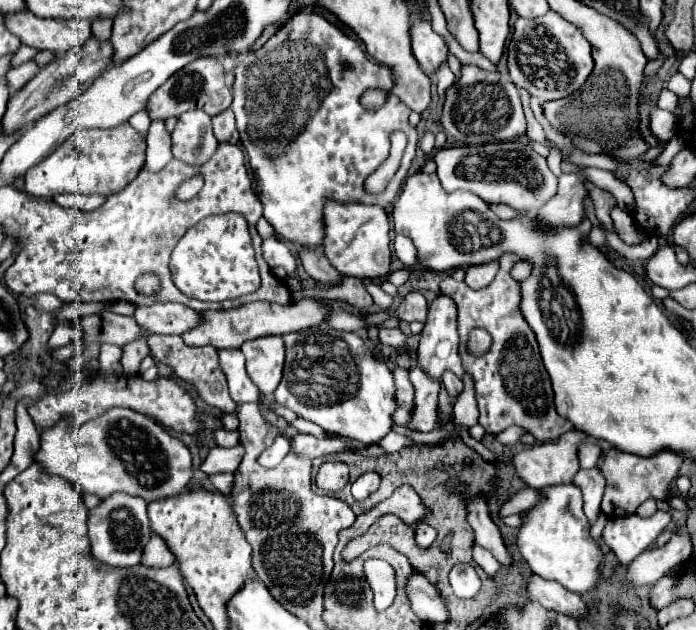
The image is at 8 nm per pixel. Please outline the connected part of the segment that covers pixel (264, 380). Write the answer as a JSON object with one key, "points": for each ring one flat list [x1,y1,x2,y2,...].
{"points":[[280,336,248,340,240,348,246,356,246,372,262,394,272,394,282,378,284,342]]}

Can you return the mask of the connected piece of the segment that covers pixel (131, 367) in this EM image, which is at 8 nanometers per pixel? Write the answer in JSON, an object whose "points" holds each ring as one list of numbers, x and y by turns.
{"points":[[130,342,126,348,124,348,124,356,122,356,122,366,124,366,124,372,126,374,136,374,138,368,140,368,140,362,142,358,146,358,148,352,146,352,146,342]]}

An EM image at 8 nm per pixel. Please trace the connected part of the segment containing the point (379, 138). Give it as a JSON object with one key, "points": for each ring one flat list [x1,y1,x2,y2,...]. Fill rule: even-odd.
{"points":[[306,12,306,14,296,14,284,28,280,28,256,54,252,56,244,56,238,66,236,66,236,80,234,80,234,86,232,86,232,94,234,94,234,100,232,100,232,110,236,114,236,126,238,126,238,132,240,132,240,140,242,140,242,146,246,148,246,154,248,154,248,160,250,160,250,166,252,166,252,172,254,172,254,178,256,178,256,192,260,196,260,202,264,204,264,218,274,226,276,234,292,244,296,244,298,248,310,248,310,246,322,246,324,244,324,204,326,200,334,200,334,202,362,202,362,204,378,204,382,208,386,208,394,196,398,194,408,170,410,170,410,164,414,160,414,152,416,152,416,144,418,144,418,134,416,130,408,124,408,114,410,110,404,106,404,102,396,96,388,96,388,102,378,108,376,112,368,112,360,106,358,98,360,94,366,90,366,88,382,88,382,90,392,90,394,88,394,76,392,76,392,70,386,66,386,64,380,64,376,60,372,60,356,40,348,38,342,30,338,30,336,26,332,26,324,16,316,14,316,12],[342,64,350,64,352,68,350,70,344,70],[392,132,404,132,408,136,408,146,406,146,406,152,402,156,402,166,398,168,396,176,390,180,386,192,382,194,366,194,362,184,364,180,368,178,368,174,372,174,390,154,390,134]]}

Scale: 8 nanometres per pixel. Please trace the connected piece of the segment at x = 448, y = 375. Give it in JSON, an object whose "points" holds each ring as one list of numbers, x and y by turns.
{"points":[[446,370,442,374,442,384,444,384,444,388,448,390,450,396,458,396,462,392,462,380,456,374,452,374,450,370]]}

